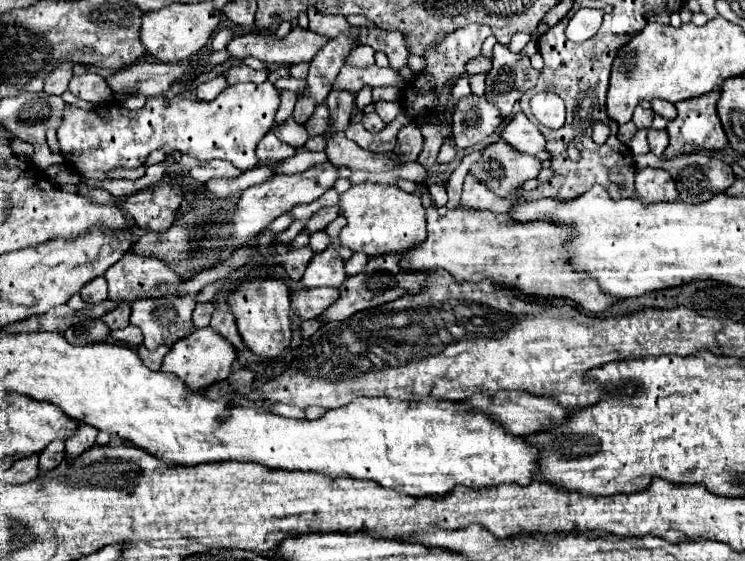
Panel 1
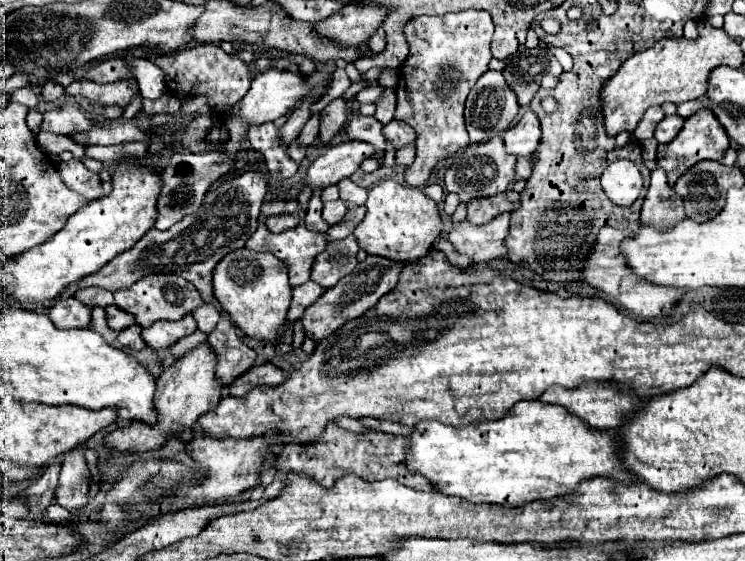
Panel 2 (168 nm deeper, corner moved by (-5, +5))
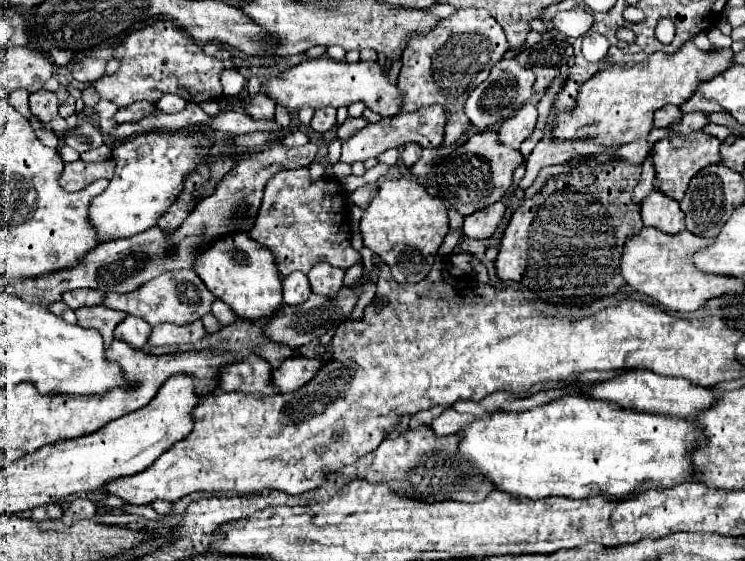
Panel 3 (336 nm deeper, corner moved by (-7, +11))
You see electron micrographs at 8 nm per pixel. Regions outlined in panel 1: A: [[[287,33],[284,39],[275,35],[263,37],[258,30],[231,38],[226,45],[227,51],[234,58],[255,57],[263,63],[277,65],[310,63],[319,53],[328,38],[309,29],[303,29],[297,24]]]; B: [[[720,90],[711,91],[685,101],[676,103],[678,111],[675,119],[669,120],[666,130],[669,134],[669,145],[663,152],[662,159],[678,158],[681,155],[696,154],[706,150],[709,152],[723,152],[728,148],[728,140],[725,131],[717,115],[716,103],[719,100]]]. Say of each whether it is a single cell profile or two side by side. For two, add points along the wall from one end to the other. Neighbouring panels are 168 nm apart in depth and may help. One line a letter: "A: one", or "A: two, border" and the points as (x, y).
A: one
B: one

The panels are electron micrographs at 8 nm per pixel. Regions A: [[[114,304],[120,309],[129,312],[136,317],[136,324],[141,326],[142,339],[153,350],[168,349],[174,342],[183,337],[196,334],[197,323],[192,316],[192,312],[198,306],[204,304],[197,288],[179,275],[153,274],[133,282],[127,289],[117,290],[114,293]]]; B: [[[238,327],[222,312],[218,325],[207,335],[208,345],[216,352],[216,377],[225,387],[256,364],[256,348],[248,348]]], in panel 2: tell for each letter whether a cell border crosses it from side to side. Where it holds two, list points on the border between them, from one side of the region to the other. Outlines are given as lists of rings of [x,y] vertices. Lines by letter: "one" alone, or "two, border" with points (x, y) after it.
A: two, border (191, 313), (185, 313), (174, 320), (159, 319), (148, 327), (142, 328)
B: one

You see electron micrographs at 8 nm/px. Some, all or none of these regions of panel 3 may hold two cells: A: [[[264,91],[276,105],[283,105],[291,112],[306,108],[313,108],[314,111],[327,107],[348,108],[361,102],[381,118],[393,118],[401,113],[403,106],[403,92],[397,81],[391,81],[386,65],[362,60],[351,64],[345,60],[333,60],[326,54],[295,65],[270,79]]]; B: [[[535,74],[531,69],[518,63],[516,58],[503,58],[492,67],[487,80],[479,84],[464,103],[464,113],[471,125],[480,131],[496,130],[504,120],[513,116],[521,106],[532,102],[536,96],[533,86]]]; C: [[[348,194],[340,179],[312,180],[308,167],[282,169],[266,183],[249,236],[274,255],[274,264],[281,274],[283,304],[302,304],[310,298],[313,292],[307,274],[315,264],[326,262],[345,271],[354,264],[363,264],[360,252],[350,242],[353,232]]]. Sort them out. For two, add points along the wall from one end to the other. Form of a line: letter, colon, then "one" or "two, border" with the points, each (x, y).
A: one
B: one
C: two, border (306, 274), (296, 270), (281, 277)

